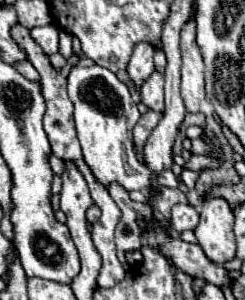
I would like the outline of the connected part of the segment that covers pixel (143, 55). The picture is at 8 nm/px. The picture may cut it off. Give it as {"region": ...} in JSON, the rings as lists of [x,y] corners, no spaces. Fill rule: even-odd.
{"region":[[[151,44],[135,46],[135,52],[133,52],[131,60],[129,60],[127,72],[129,72],[129,78],[131,78],[131,82],[133,82],[133,86],[137,90],[141,90],[143,82],[155,72],[155,68],[153,68],[153,54],[155,54],[155,50],[153,50]]]}

